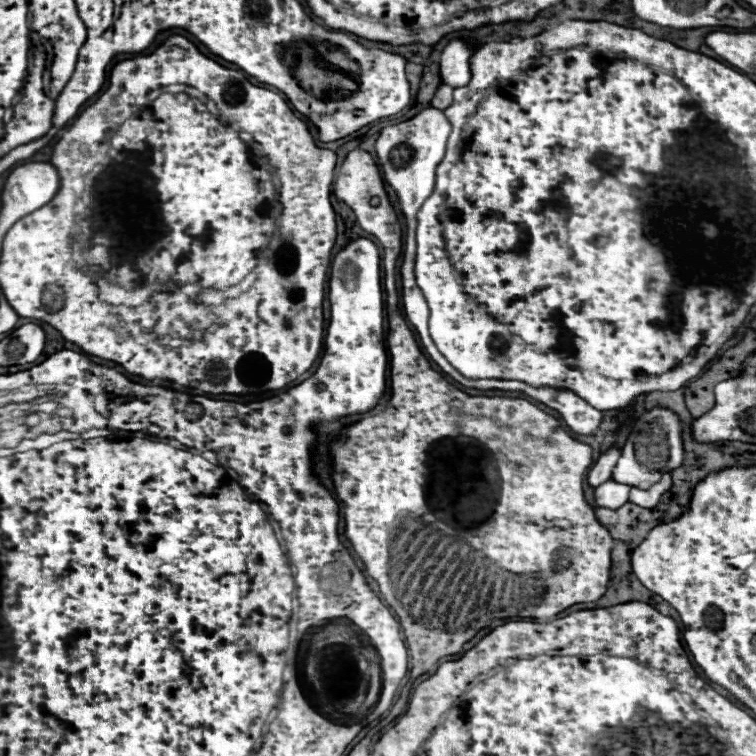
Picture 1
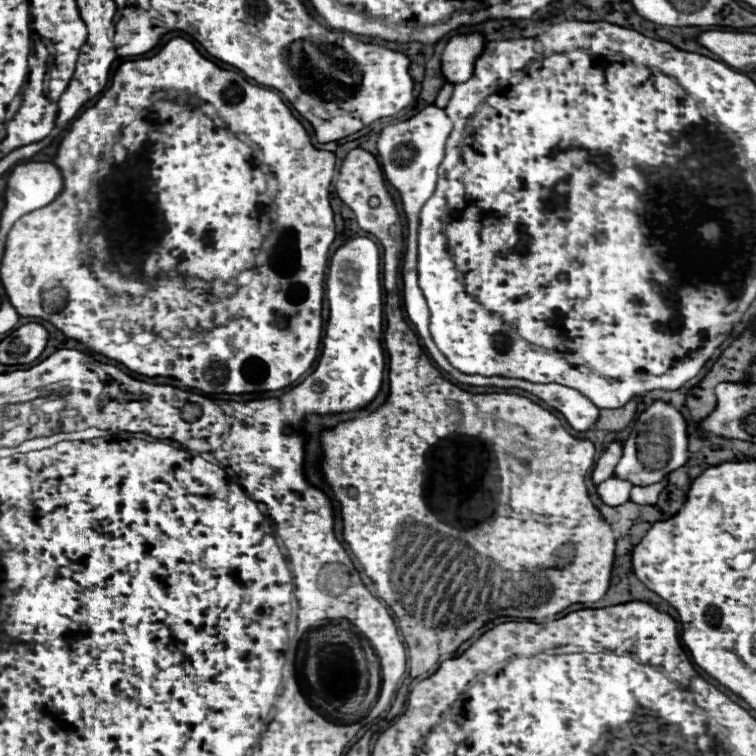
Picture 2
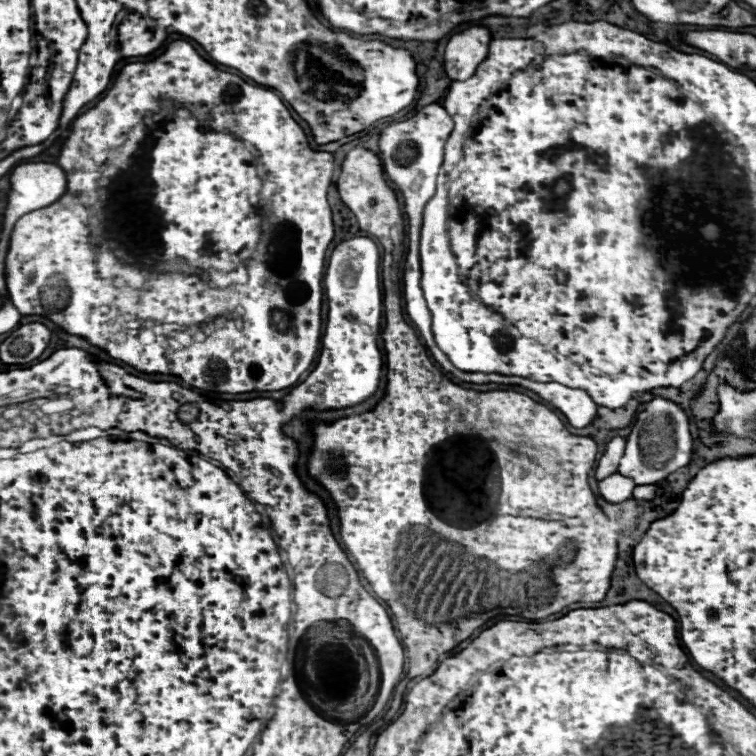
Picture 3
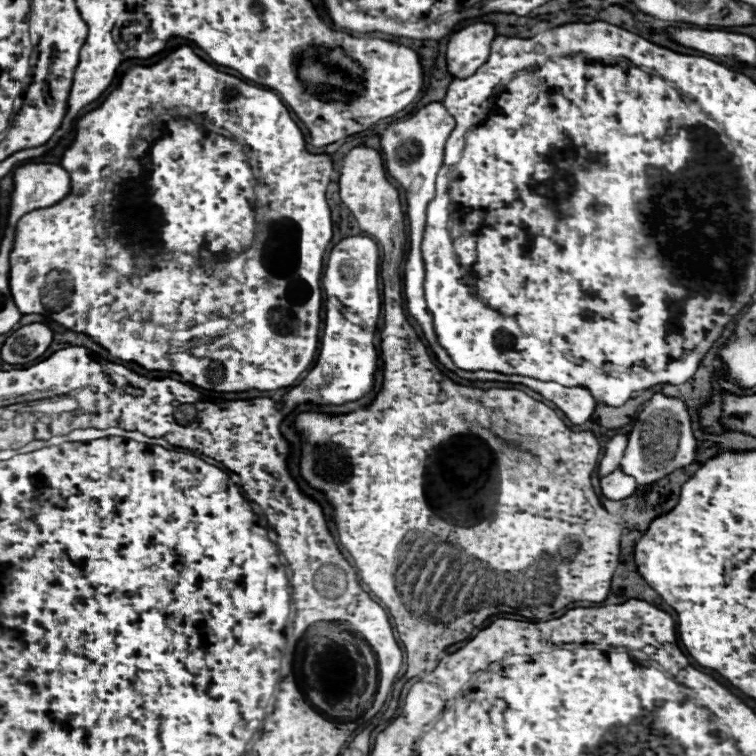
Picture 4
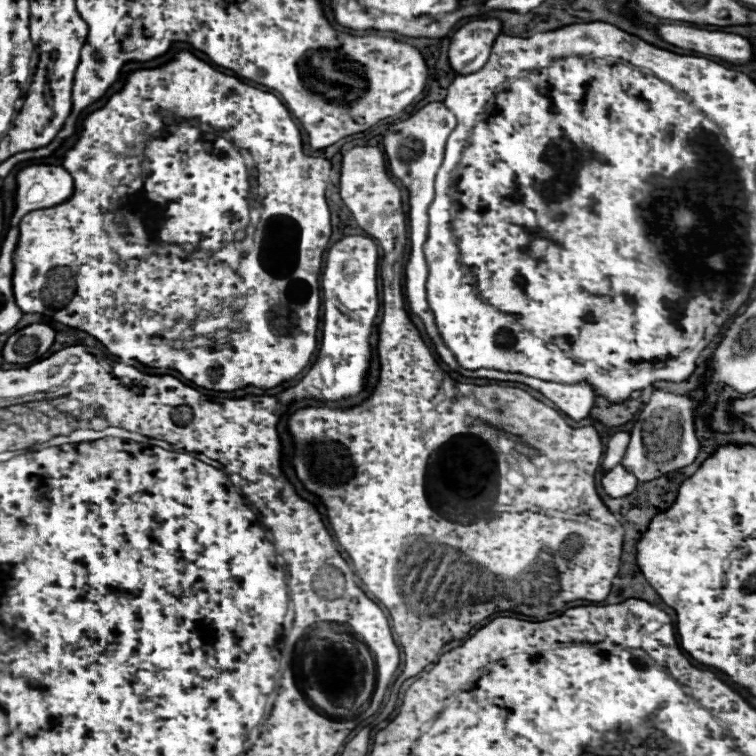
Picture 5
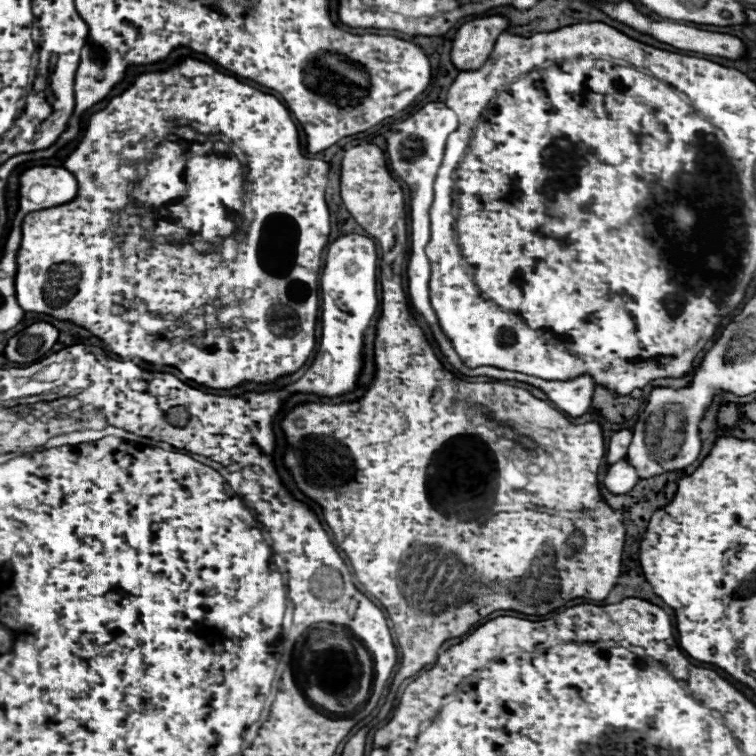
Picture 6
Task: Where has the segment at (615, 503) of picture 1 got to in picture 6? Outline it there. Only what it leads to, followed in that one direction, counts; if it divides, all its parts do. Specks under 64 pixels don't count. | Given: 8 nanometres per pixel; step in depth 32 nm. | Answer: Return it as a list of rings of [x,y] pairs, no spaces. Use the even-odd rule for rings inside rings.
[[[626,458],[614,462],[608,468],[608,474],[604,478],[604,486],[612,492],[612,494],[624,494],[630,488],[634,488],[634,484],[638,482],[638,472],[632,464],[628,464]]]

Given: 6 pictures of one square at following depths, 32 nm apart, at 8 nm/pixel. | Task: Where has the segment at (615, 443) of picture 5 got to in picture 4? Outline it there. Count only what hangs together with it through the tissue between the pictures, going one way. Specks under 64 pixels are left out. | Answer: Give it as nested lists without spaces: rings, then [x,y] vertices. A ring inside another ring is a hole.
[[[616,434],[608,444],[606,444],[606,452],[600,460],[600,468],[598,468],[598,474],[600,478],[606,476],[608,472],[612,472],[614,468],[618,468],[622,456],[624,456],[624,450],[626,450],[626,444],[628,444],[628,436],[626,434]]]

